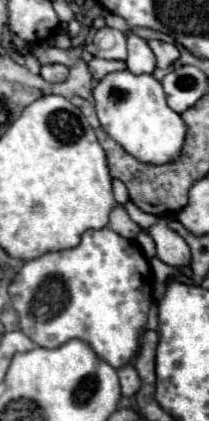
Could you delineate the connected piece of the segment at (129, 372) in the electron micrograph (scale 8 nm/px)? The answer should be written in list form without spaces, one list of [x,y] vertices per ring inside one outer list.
[[[124,365],[124,367],[120,367],[118,369],[118,377],[120,377],[120,387],[122,387],[122,395],[134,395],[138,389],[140,389],[140,385],[142,385],[142,381],[140,381],[140,377],[138,377],[138,371],[132,367],[132,365]]]

